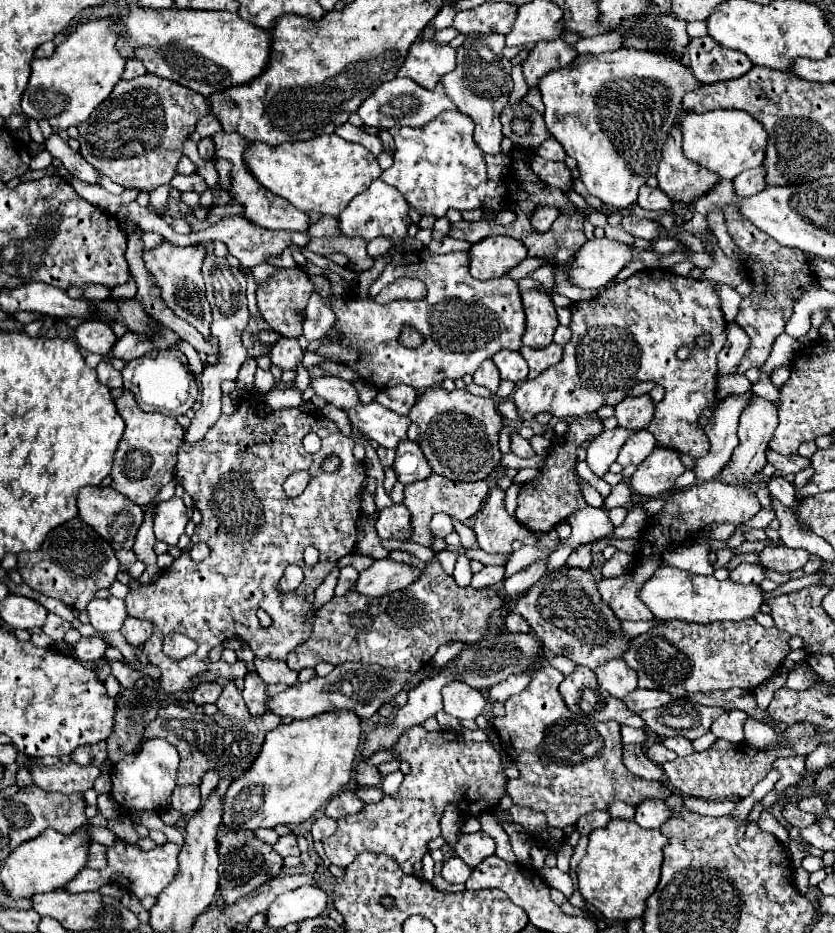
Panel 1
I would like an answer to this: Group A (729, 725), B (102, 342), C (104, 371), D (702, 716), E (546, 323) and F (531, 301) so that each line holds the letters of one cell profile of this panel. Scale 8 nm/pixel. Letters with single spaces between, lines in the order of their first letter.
A
B
C
D
E F

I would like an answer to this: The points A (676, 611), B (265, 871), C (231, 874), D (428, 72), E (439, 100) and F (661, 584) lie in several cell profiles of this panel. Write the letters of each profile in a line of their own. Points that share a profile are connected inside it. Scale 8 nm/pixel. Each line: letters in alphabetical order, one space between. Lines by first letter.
A F
B C
D
E

